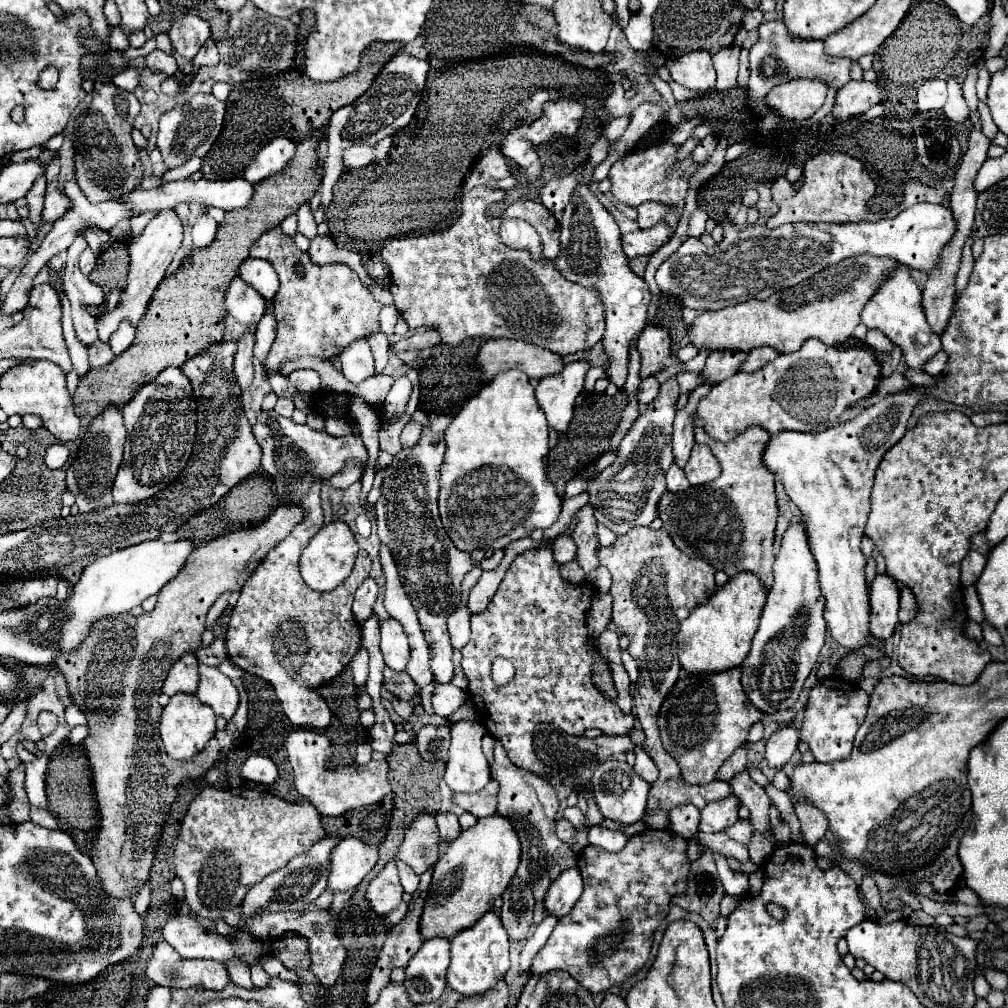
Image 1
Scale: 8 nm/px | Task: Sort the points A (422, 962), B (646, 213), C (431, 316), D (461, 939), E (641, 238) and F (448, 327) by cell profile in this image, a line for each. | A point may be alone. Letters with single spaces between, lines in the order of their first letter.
A
B
C F
D
E

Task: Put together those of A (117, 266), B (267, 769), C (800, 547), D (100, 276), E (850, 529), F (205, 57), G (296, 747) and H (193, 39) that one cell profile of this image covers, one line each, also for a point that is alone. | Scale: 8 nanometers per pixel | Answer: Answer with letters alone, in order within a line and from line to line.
A D
B
C
E
F
G
H

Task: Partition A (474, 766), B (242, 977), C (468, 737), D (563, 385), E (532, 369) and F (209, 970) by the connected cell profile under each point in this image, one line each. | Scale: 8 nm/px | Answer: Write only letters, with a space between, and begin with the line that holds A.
A C
B
D
E
F

